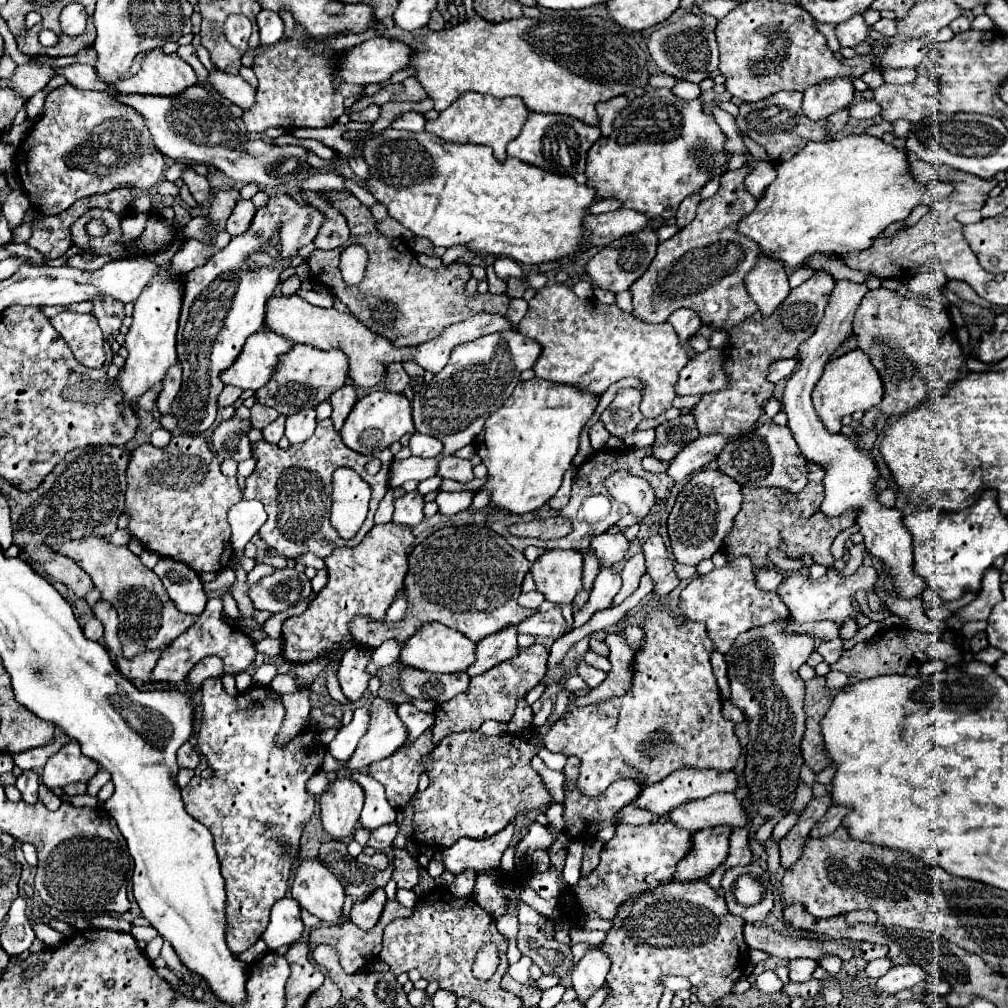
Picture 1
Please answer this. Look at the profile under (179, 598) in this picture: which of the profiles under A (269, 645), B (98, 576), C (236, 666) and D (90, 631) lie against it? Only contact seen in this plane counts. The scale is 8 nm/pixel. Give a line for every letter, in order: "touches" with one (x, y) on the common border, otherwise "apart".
A: apart
B: touches (169, 596)
C: touches (204, 608)
D: apart

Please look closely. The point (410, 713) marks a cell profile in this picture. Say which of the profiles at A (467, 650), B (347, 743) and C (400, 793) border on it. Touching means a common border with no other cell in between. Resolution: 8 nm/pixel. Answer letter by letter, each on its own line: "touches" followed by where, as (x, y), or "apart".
A: apart
B: apart
C: touches (418, 736)

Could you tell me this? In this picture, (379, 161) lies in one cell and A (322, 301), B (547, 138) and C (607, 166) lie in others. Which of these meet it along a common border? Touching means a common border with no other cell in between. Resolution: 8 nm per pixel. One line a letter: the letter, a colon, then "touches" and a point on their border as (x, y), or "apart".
A: apart
B: touches (539, 167)
C: touches (593, 188)

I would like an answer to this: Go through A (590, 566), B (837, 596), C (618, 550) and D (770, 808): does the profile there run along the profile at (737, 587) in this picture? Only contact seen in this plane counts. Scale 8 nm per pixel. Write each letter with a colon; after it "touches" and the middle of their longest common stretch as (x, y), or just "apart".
A: apart
B: touches (785, 604)
C: apart
D: touches (752, 628)

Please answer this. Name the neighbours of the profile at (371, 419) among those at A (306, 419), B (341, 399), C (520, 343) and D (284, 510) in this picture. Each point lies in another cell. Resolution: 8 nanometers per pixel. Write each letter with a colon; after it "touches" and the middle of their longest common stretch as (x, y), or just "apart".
A: apart
B: touches (348, 415)
C: touches (412, 417)
D: touches (352, 448)

